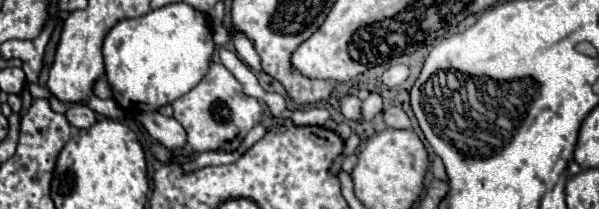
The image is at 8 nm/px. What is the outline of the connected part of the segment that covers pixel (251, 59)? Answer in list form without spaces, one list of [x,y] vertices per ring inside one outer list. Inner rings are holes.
[[[234,28],[230,30],[230,34],[232,34],[232,42],[234,42],[234,48],[236,48],[240,60],[244,60],[252,70],[260,72],[262,70],[260,68],[260,56],[256,54],[256,50],[254,50],[252,42],[246,38],[246,34],[244,32],[238,32]]]

